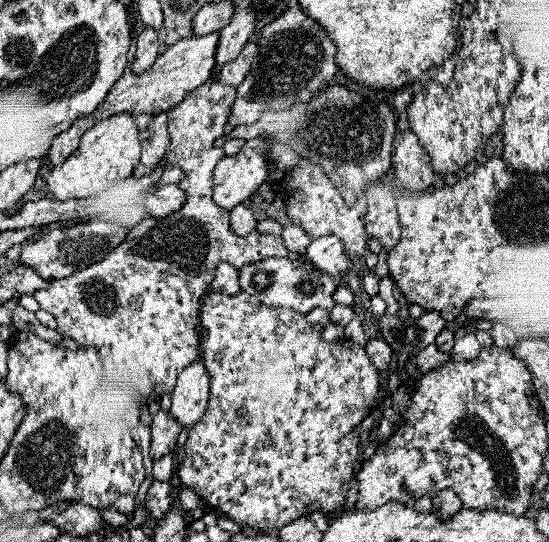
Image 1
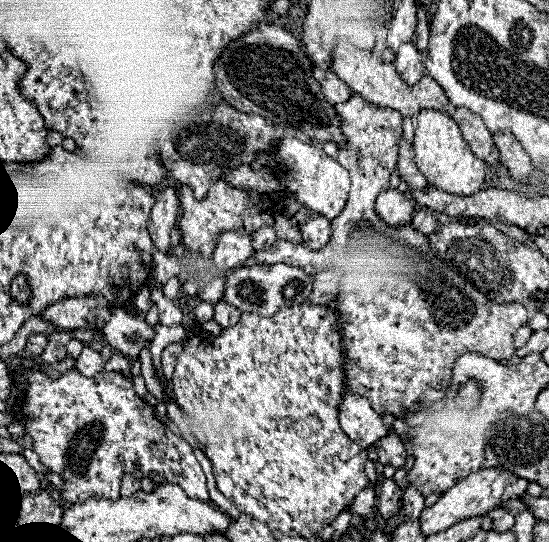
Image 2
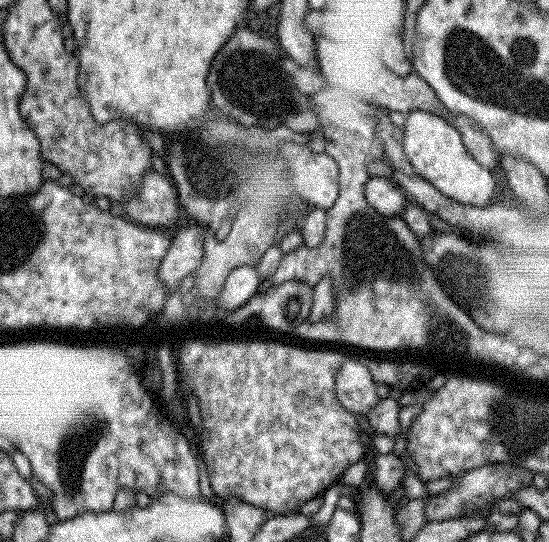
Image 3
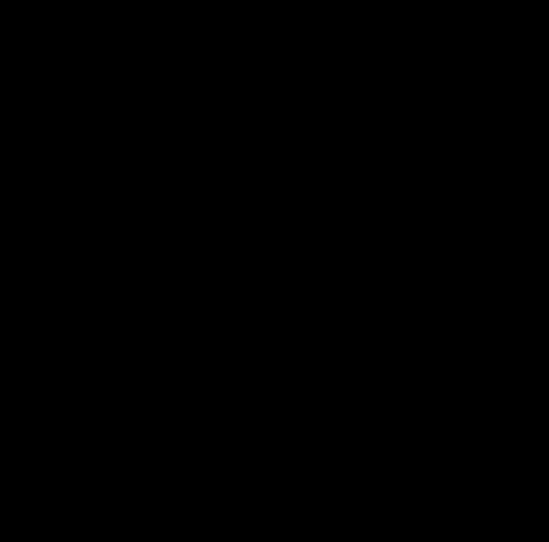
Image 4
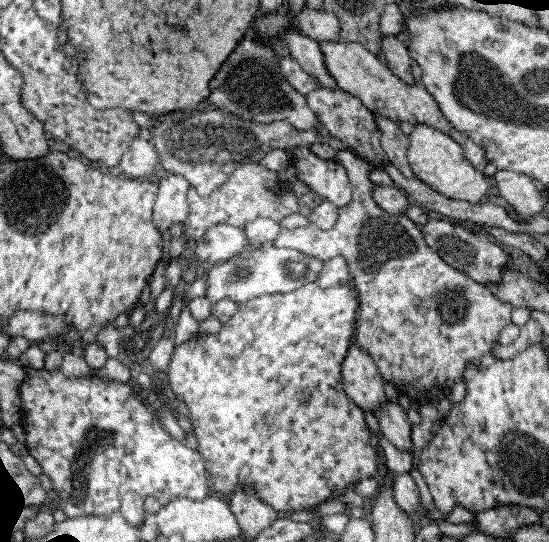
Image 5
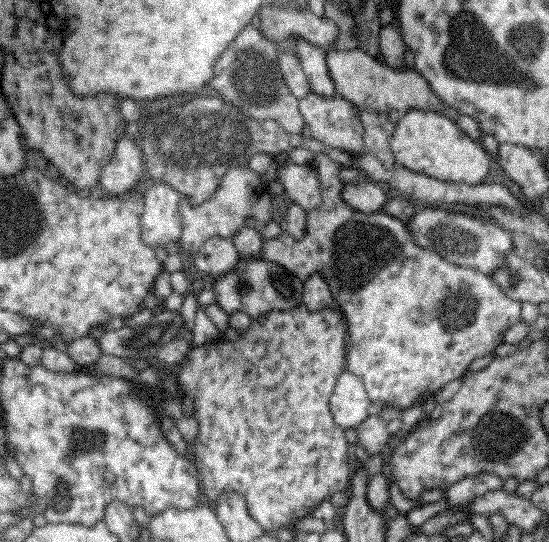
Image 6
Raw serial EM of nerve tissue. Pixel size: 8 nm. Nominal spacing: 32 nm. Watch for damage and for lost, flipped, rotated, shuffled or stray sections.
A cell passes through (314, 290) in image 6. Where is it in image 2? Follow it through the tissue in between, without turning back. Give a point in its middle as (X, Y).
(325, 285)

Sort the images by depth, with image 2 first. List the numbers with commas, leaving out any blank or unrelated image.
2, 3, 1, 5, 6

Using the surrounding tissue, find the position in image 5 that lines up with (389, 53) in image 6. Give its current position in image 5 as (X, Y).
(393, 61)

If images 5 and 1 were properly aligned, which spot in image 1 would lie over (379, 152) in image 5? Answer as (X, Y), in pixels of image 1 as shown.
(174, 149)

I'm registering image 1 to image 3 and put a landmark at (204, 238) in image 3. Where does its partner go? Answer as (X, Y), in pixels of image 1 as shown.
(367, 202)

